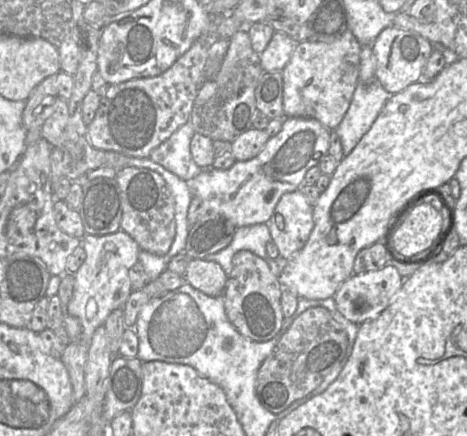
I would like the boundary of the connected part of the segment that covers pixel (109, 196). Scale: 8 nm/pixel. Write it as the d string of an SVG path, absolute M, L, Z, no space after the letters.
M97 178L82 185L81 216L85 234L102 236L120 230L122 208L115 179Z

